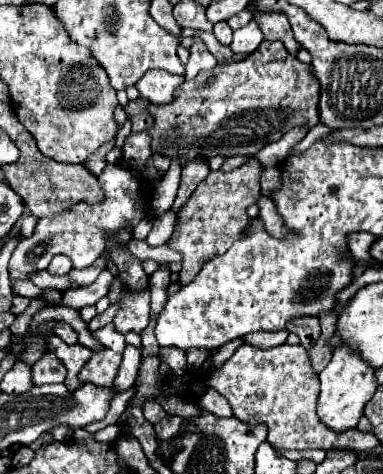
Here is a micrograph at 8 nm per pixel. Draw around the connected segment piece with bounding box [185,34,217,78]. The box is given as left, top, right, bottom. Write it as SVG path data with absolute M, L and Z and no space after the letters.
M199 34L193 36L193 46L189 50L191 50L191 56L189 56L189 62L185 64L185 78L195 78L201 70L209 70L217 64L215 56L207 50Z

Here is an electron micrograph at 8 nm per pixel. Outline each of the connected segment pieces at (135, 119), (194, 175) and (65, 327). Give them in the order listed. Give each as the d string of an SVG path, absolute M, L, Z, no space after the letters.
M137 98L137 100L131 100L125 108L125 112L131 116L131 122L133 122L133 132L143 132L143 130L149 130L153 124L155 124L155 118L149 114L149 104L145 98Z
M195 158L193 162L187 162L183 166L183 174L181 174L181 184L179 184L179 192L177 192L177 198L173 202L173 212L177 212L185 202L187 198L193 194L193 190L197 188L197 184L201 180L205 180L209 174L209 166L207 166L207 160L203 158Z
M57 322L55 328L53 328L53 332L55 332L63 342L67 342L67 344L77 344L77 342L79 342L79 334L77 334L69 324L65 324L65 322Z

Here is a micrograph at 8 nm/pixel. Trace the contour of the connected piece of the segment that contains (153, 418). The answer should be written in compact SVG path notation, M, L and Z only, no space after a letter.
M147 400L145 404L143 404L143 414L145 414L145 418L151 422L151 424L157 424L157 422L161 422L165 416L167 416L167 412L161 408L161 404L159 402L155 402L155 400Z

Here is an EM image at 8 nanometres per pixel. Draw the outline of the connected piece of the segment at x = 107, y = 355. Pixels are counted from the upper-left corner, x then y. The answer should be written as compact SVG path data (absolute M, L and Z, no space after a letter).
M109 348L95 350L93 356L85 362L85 366L79 372L81 382L93 382L95 386L111 386L114 381L119 365L121 354L115 354Z

